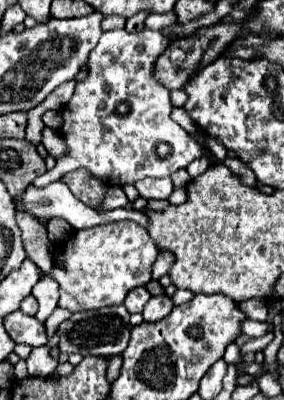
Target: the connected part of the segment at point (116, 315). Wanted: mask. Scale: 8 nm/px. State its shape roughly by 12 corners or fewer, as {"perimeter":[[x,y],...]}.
{"perimeter":[[129,310],[75,312],[59,326],[59,350],[115,356],[131,338]]}

